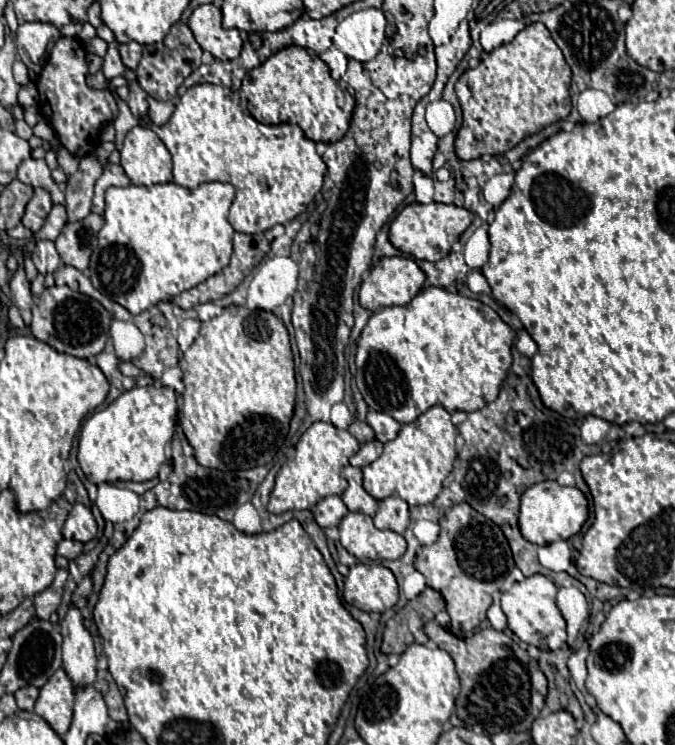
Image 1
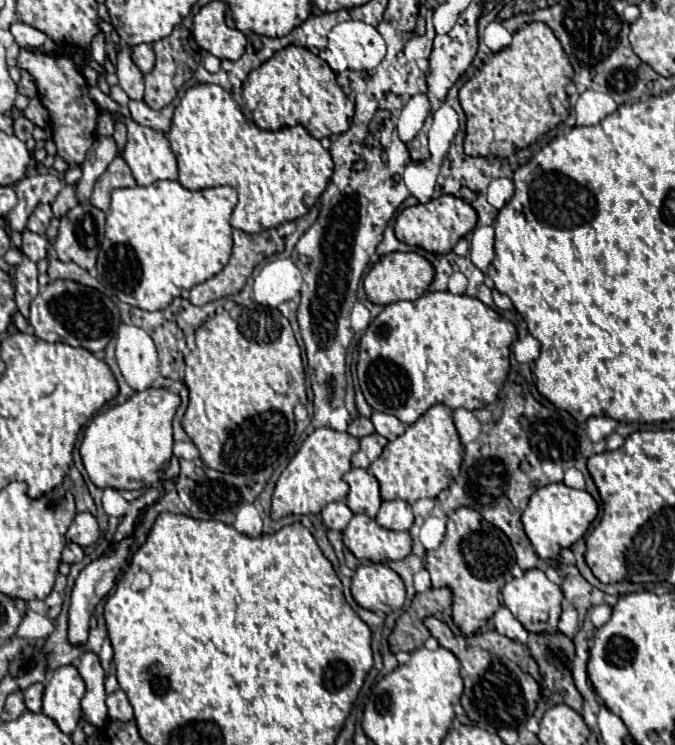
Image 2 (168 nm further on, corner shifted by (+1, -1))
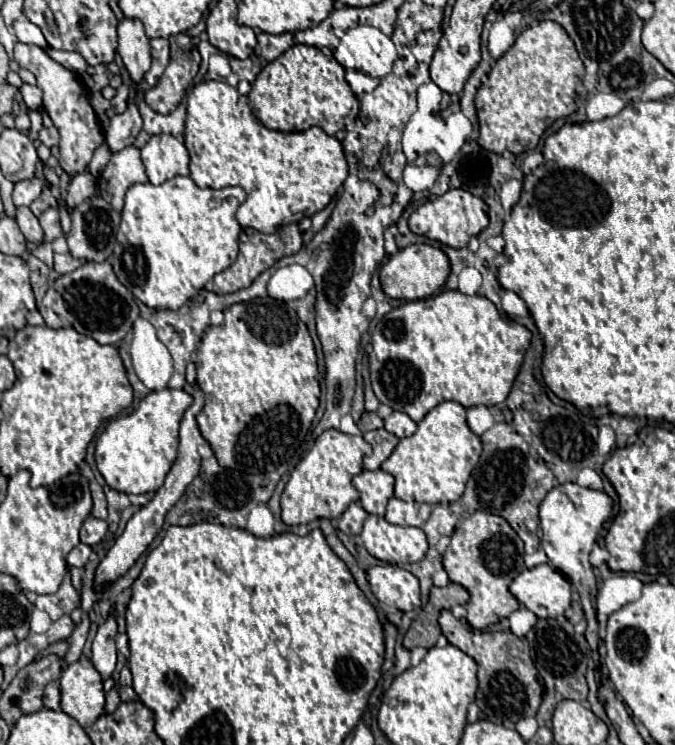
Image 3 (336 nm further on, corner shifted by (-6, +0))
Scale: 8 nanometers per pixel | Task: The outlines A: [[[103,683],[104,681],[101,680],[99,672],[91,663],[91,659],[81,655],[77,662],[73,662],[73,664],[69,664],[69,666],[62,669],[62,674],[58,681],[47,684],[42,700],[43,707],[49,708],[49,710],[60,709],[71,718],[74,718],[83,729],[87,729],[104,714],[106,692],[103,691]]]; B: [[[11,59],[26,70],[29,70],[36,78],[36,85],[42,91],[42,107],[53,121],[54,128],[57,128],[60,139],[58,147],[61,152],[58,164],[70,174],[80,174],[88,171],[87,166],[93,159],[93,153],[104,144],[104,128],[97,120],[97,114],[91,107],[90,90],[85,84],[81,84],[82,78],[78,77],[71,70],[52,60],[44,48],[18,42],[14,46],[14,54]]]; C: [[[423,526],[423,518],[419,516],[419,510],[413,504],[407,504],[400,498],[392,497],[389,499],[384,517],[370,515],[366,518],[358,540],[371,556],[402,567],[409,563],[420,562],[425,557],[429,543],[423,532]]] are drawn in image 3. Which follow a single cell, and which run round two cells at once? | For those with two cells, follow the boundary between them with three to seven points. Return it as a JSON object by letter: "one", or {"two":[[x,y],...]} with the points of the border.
{"A":{"two":[[59,680],[59,694],[60,708]]},"B":"one","C":{"two":[[384,516],[390,523],[396,525],[421,527]]}}

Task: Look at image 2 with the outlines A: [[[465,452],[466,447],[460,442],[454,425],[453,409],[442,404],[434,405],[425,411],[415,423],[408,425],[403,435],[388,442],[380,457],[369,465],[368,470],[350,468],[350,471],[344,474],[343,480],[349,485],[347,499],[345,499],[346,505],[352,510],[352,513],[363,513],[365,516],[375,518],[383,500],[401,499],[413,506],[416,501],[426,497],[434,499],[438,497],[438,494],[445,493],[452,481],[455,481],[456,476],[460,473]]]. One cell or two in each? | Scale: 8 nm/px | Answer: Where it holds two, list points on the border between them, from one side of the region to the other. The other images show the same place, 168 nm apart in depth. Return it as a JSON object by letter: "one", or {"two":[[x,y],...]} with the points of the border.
{"A":{"two":[[366,470],[376,479],[379,494],[383,499]]}}

